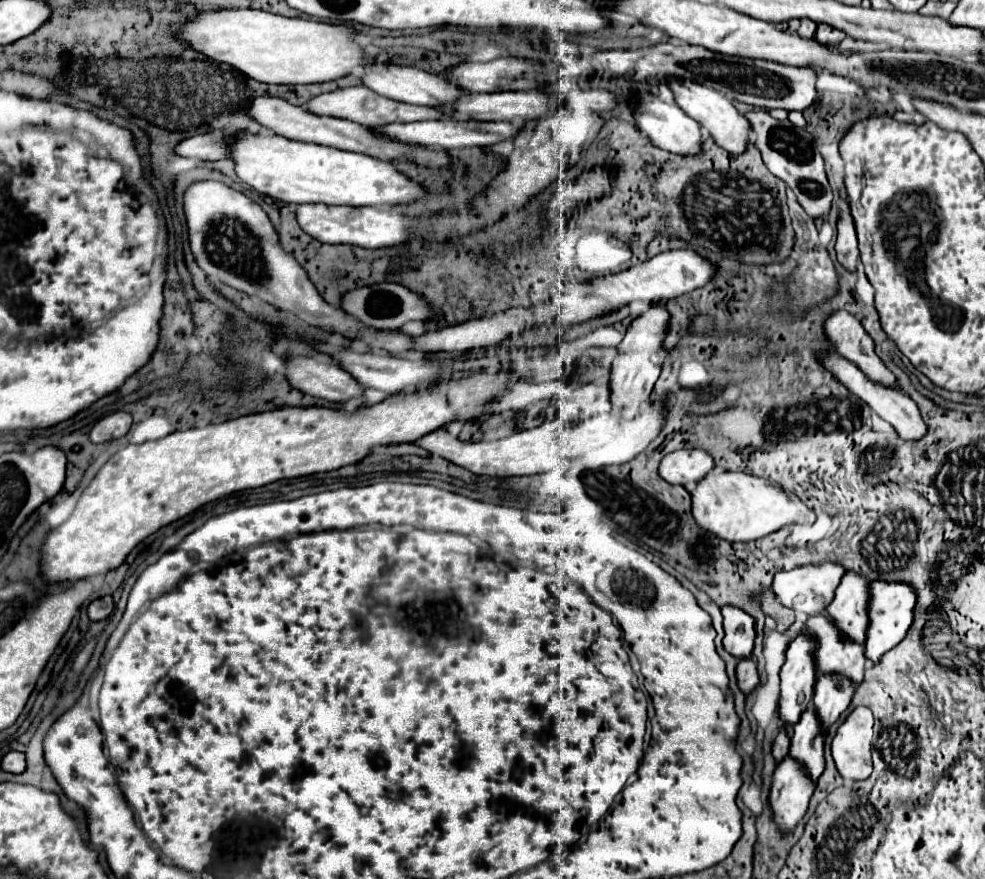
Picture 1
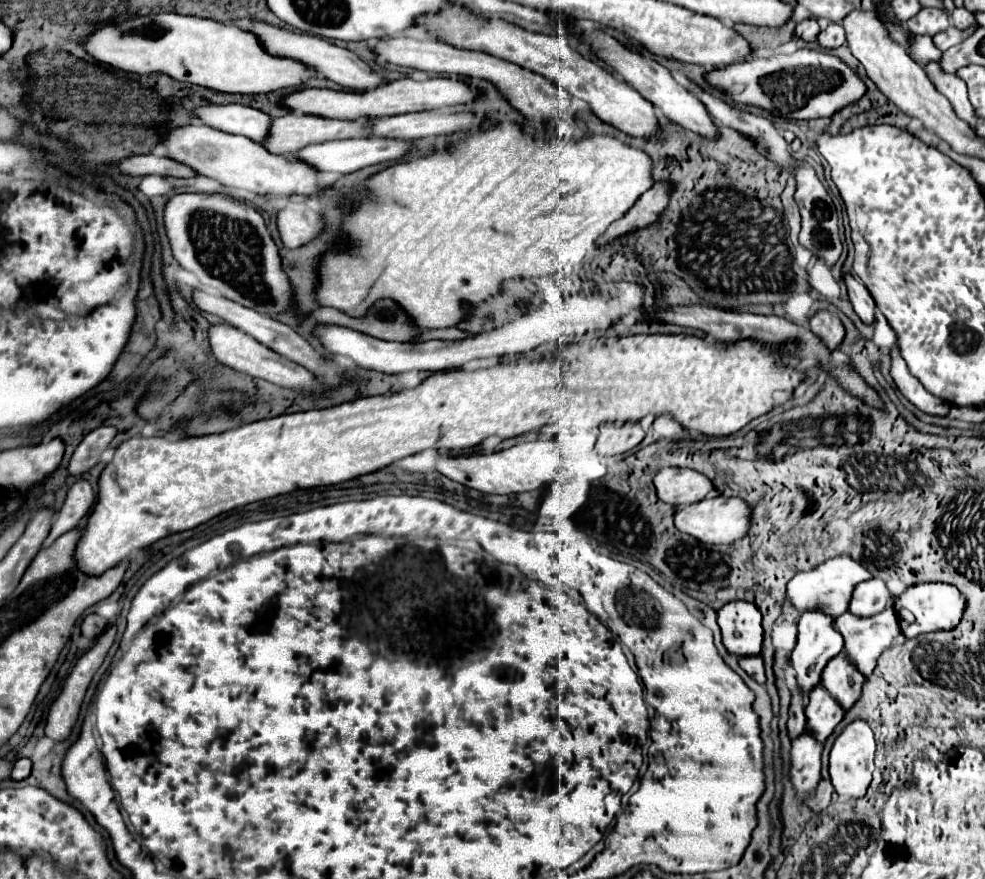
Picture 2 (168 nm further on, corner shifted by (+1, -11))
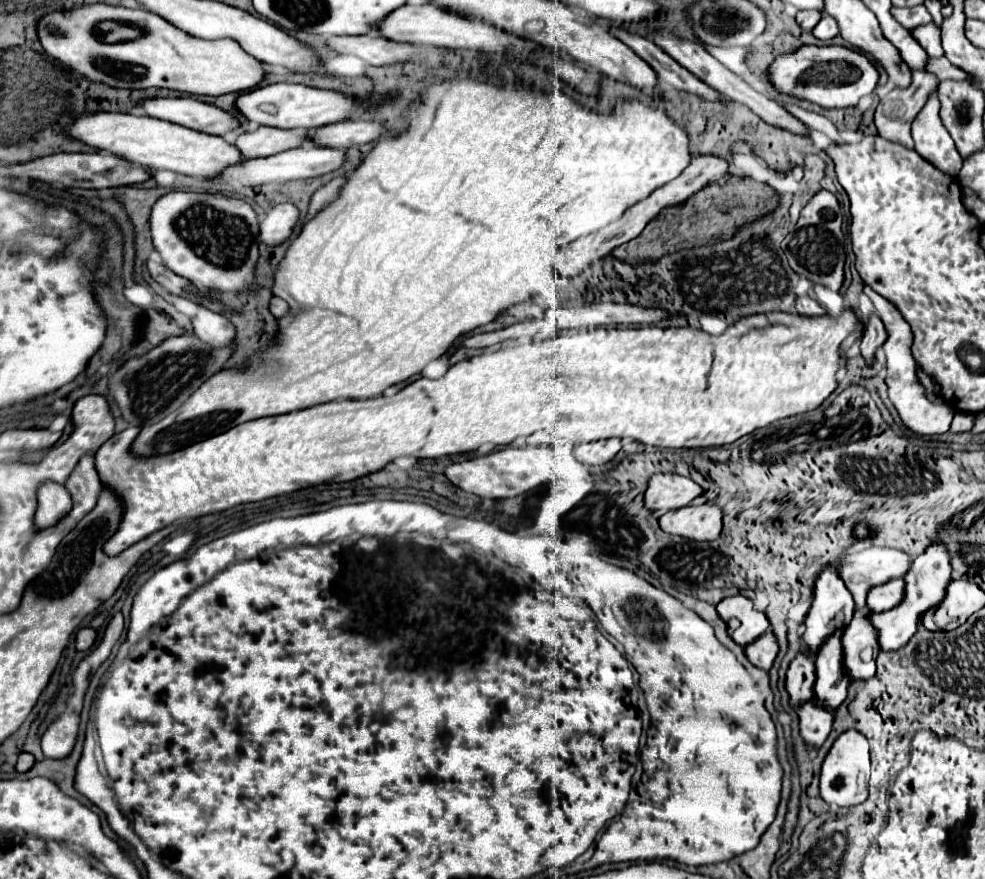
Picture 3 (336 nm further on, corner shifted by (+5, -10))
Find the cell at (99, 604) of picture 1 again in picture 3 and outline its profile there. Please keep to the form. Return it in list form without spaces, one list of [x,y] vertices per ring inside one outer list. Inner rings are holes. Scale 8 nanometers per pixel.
[[[81,628],[81,630],[77,632],[77,640],[75,640],[77,650],[89,650],[89,648],[93,646],[95,638],[97,638],[95,630],[91,630],[91,628]]]

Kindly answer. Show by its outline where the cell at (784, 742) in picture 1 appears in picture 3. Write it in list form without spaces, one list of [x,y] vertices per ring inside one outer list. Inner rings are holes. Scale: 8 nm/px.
[[[809,650],[797,654],[787,670],[787,692],[791,696],[791,704],[799,706],[805,700],[813,698],[813,682],[815,682],[815,656]]]

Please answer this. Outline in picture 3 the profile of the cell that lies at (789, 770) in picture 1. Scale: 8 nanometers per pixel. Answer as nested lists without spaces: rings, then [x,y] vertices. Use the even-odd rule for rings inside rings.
[[[815,698],[809,702],[803,702],[797,708],[799,714],[799,726],[801,726],[801,736],[809,746],[821,746],[833,726],[833,712],[825,706],[821,706]]]

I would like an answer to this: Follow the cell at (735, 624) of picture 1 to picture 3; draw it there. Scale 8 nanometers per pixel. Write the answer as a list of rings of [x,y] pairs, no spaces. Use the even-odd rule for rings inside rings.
[[[731,596],[721,600],[717,604],[717,612],[727,622],[731,638],[741,646],[751,644],[769,628],[767,616],[755,610],[753,602],[745,596]]]

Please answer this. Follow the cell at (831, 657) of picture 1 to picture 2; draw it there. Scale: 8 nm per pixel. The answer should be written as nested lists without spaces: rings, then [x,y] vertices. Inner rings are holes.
[[[887,607],[879,615],[867,619],[843,613],[835,617],[835,627],[845,639],[845,655],[849,655],[853,663],[857,663],[857,671],[861,671],[865,677],[873,673],[875,661],[881,651],[887,649],[891,641],[901,635],[893,607]]]

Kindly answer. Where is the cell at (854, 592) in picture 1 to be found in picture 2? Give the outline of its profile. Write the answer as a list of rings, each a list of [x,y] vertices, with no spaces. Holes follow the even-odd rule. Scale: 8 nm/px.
[[[867,579],[853,589],[849,613],[857,617],[869,617],[881,613],[891,601],[891,593],[881,579]]]

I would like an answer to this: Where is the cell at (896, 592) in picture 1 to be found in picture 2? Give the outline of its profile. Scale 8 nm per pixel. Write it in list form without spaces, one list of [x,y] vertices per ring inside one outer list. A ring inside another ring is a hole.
[[[921,583],[921,585],[911,585],[901,595],[897,595],[895,601],[893,601],[893,607],[897,607],[897,615],[909,613],[911,621],[901,621],[901,631],[907,639],[913,639],[921,633],[953,629],[961,619],[961,613],[965,609],[965,599],[953,585],[947,585],[947,583]]]

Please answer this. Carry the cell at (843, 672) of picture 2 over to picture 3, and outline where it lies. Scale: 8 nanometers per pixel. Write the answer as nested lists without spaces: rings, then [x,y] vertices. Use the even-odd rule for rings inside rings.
[[[863,606],[855,610],[853,620],[843,632],[843,650],[845,650],[845,668],[853,680],[871,678],[875,674],[875,658],[881,652],[877,642],[877,630],[869,622],[871,610]]]

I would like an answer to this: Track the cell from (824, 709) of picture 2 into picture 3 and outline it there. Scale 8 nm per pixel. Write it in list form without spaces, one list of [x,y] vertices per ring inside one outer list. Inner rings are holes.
[[[837,630],[833,638],[825,640],[825,646],[821,646],[815,656],[815,698],[831,710],[835,710],[847,698],[847,688],[851,684],[851,678],[845,672],[845,664],[841,662],[841,658],[841,630]]]

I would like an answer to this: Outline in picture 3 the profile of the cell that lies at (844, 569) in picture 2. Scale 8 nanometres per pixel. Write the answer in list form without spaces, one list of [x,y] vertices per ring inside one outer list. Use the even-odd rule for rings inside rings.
[[[865,546],[863,550],[857,550],[857,552],[851,552],[851,554],[845,554],[839,558],[839,564],[841,564],[839,574],[845,580],[845,586],[851,590],[855,606],[861,608],[865,604],[869,588],[885,584],[895,578],[903,578],[909,572],[911,562],[913,562],[913,558],[903,550],[889,548],[889,546]]]

